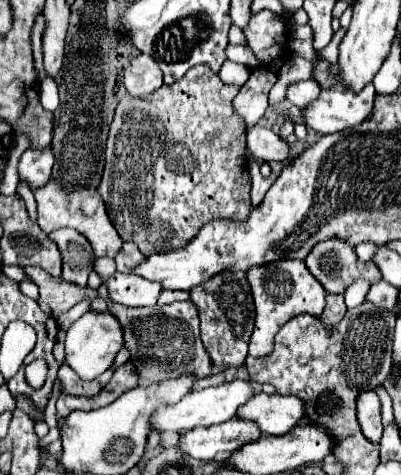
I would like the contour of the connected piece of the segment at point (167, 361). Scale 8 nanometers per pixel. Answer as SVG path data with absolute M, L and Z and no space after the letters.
M95 259L95 271L103 279L99 287L99 295L107 301L109 313L121 321L123 333L125 333L125 347L131 353L131 363L137 371L139 383L143 381L167 381L185 373L193 373L193 377L203 379L213 375L211 367L213 363L209 361L209 353L203 347L201 341L201 329L199 329L199 317L197 317L197 305L193 301L185 303L169 303L169 305L155 305L155 307L125 307L117 305L115 301L109 301L105 281L109 275L115 273L115 261L113 259Z

